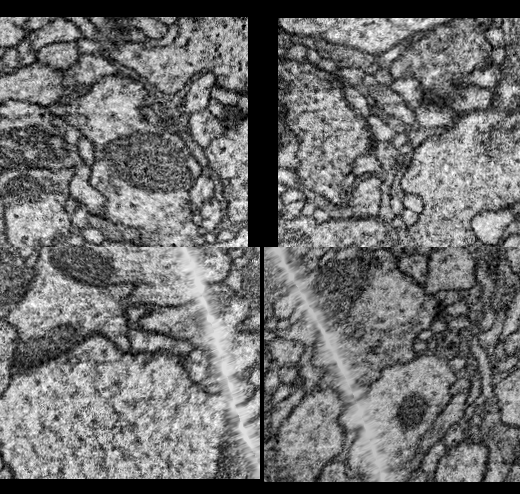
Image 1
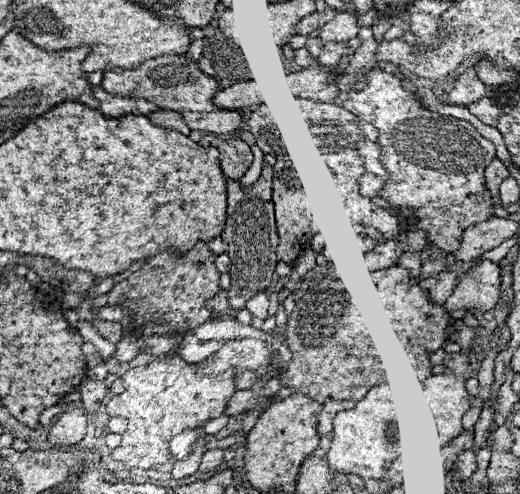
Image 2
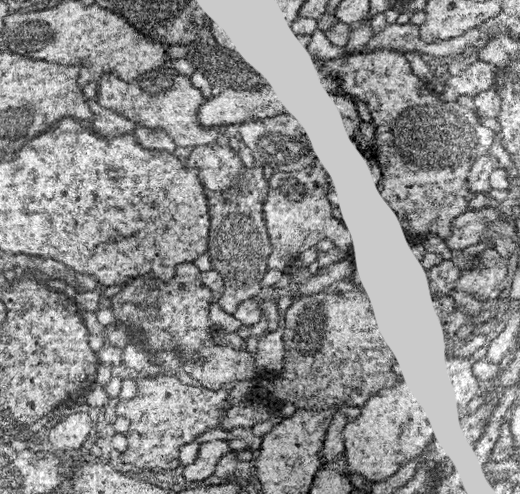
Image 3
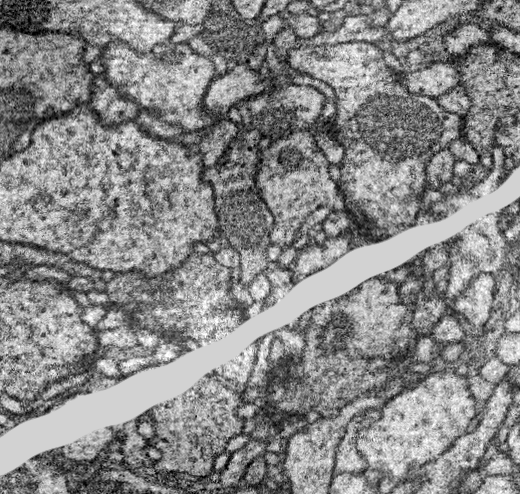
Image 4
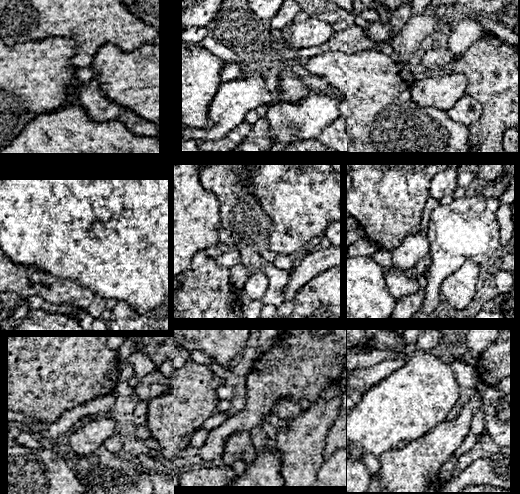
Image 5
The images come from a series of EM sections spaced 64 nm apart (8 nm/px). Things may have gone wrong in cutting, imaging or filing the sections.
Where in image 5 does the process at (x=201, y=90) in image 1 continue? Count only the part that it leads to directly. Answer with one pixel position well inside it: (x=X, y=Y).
(x=442, y=93)

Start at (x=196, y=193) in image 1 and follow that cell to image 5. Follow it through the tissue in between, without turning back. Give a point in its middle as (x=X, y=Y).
(x=444, y=184)

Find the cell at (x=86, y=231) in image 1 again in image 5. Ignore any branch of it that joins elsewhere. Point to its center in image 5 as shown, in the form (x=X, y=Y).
(x=296, y=187)

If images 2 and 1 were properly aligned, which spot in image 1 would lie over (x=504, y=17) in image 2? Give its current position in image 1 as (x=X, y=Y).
(x=232, y=29)

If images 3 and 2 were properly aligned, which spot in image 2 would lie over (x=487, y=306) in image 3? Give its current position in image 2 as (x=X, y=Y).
(x=479, y=323)

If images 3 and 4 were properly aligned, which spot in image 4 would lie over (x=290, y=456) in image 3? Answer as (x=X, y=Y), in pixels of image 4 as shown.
(x=310, y=460)

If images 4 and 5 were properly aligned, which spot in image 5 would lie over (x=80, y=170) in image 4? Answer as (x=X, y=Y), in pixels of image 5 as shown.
(x=84, y=186)

